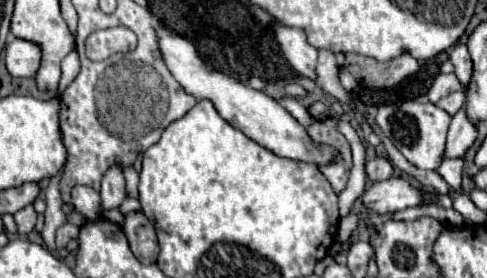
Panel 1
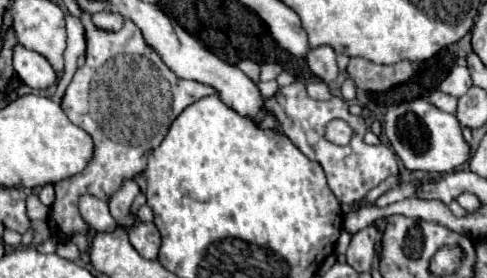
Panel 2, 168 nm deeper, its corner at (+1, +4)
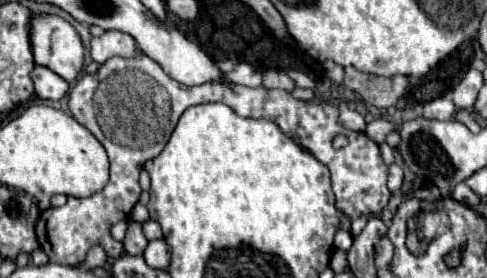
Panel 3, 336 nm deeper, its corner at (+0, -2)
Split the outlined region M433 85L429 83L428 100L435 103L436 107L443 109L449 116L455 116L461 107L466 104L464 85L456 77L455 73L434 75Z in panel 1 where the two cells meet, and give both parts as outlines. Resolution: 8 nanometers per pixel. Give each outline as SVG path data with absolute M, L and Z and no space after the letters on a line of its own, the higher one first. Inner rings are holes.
M440 72L440 74L434 75L433 79L433 85L429 83L429 90L428 90L428 100L431 103L437 103L439 99L442 99L442 97L446 97L446 95L449 95L449 93L453 92L464 92L464 85L462 85L459 81L459 78L456 77L455 73L448 73L443 74L443 72Z
M453 92L439 99L436 103L436 107L443 109L449 116L455 116L456 113L459 112L459 109L464 107L465 104L466 96L464 92Z

